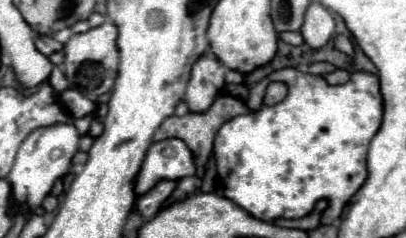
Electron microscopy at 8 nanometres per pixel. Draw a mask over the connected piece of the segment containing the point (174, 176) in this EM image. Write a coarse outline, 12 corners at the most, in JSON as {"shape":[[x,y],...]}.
{"shape":[[181,139],[149,147],[133,189],[195,175]]}

